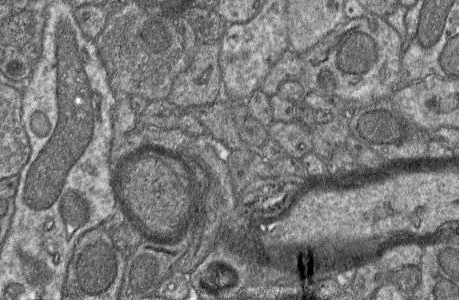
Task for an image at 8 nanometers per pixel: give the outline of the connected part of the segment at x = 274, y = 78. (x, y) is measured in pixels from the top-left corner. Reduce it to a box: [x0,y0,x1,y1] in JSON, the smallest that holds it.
[260,49,302,97]

